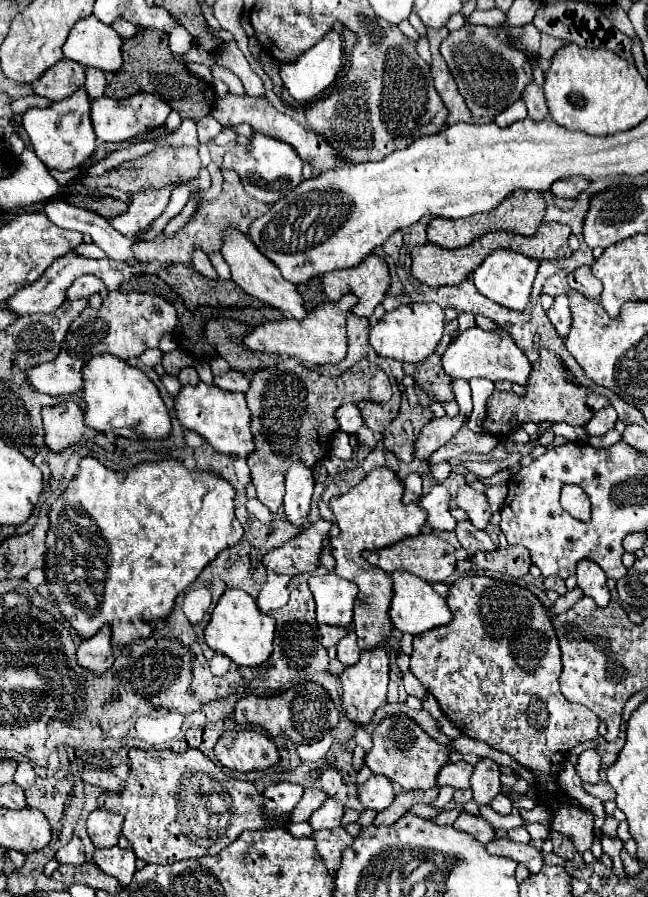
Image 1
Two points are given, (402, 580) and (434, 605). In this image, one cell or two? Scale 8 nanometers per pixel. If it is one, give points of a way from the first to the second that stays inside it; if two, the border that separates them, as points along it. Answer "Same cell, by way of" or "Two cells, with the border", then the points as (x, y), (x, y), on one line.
Same cell, by way of (425, 604)

